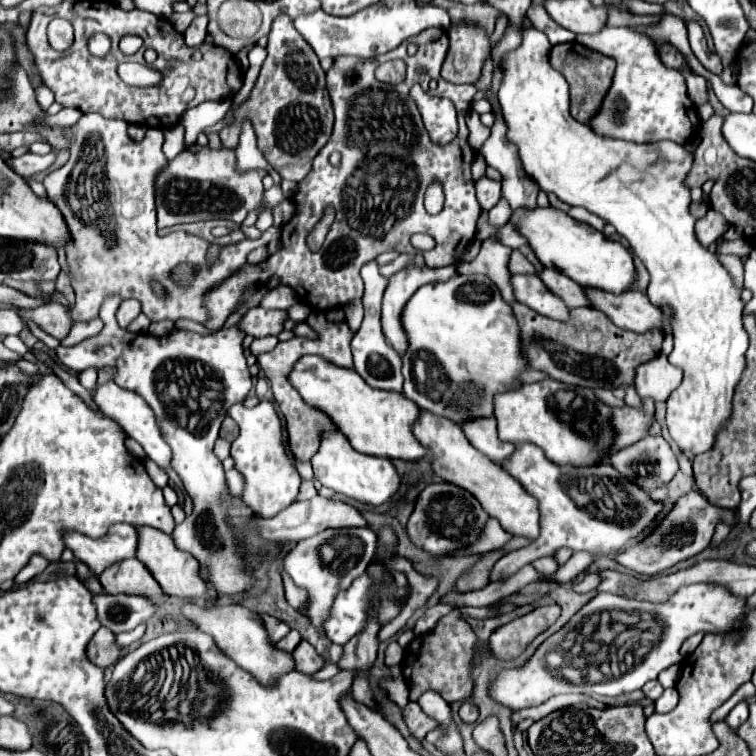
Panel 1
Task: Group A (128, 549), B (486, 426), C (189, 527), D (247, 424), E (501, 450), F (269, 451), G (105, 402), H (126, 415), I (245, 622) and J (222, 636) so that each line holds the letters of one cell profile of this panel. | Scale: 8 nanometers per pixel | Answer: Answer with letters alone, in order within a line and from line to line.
A
B E
C
D F
G H
I J

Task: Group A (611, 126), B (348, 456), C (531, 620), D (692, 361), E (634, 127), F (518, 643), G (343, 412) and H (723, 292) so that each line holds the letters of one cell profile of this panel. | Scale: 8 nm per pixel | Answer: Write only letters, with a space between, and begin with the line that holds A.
A E
B
C F
D H
G

